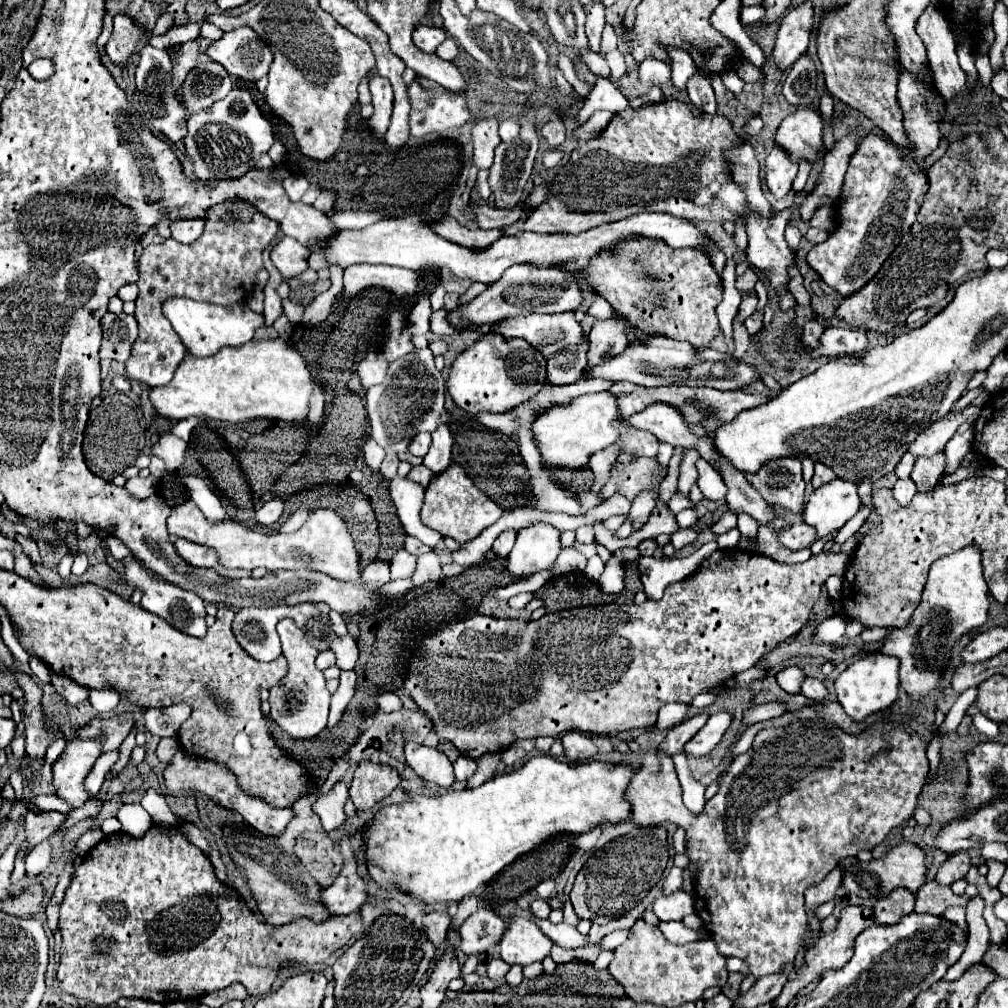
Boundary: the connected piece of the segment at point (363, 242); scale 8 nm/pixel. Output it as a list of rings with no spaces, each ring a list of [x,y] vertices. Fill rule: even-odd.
[[[635,214],[635,216],[629,216],[629,218],[623,218],[623,220],[617,220],[613,224],[603,224],[603,226],[597,226],[593,230],[587,230],[587,232],[581,232],[581,234],[537,234],[537,232],[521,232],[521,234],[515,234],[515,236],[507,236],[503,234],[499,240],[495,240],[491,246],[487,248],[481,248],[481,250],[473,250],[473,248],[465,248],[465,246],[459,246],[459,244],[453,244],[441,236],[437,236],[435,232],[429,230],[427,222],[423,222],[419,216],[407,216],[407,218],[387,218],[387,220],[381,220],[369,228],[363,228],[363,230],[341,230],[337,234],[337,238],[333,238],[327,246],[317,246],[317,250],[311,252],[311,260],[317,264],[317,268],[323,268],[323,266],[331,266],[331,264],[339,264],[341,268],[347,268],[351,264],[359,264],[359,262],[367,262],[367,264],[389,264],[389,266],[401,266],[401,268],[411,268],[411,270],[441,270],[443,266],[447,266],[457,278],[469,278],[469,280],[477,280],[477,282],[483,282],[483,284],[493,284],[495,280],[501,278],[501,274],[513,266],[513,264],[529,264],[533,262],[535,266],[569,266],[569,270],[583,270],[589,260],[605,250],[605,248],[611,248],[613,244],[617,244],[619,240],[625,240],[625,238],[631,238],[631,236],[649,236],[649,238],[659,238],[663,242],[667,242],[669,246],[673,248],[689,248],[689,246],[701,246],[709,256],[711,256],[711,262],[715,266],[717,272],[723,270],[725,266],[725,254],[719,250],[717,245],[705,232],[701,232],[699,228],[695,228],[689,220],[681,220],[681,218],[675,218],[675,216],[669,216],[669,214]]]

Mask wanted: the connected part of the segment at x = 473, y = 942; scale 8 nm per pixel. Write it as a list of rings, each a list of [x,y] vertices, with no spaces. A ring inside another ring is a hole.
[[[479,908],[465,920],[465,924],[459,930],[461,934],[459,950],[467,956],[473,956],[483,954],[487,948],[494,946],[493,958],[499,959],[499,942],[505,930],[507,924],[491,908]]]

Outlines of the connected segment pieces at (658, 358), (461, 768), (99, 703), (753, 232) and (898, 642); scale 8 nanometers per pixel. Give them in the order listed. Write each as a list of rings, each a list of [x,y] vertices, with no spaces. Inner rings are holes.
[[[651,336],[649,340],[635,340],[629,342],[625,352],[619,354],[617,358],[609,358],[599,366],[593,366],[593,370],[585,370],[585,378],[603,378],[611,382],[631,382],[639,386],[709,386],[717,390],[737,390],[745,384],[751,384],[753,380],[759,378],[759,374],[743,364],[737,362],[735,358],[717,352],[713,348],[703,348],[697,350],[689,342],[677,342],[671,338],[661,338],[661,336]],[[715,364],[725,364],[727,366],[727,376],[715,376]]]
[[[459,756],[457,760],[455,760],[455,778],[457,780],[467,780],[467,778],[471,778],[473,774],[475,774],[475,760],[469,760],[467,756]]]
[[[89,690],[89,702],[97,712],[111,712],[119,704],[121,696],[113,690]]]
[[[793,205],[789,208],[785,208],[783,212],[779,214],[773,214],[771,220],[763,220],[763,218],[757,218],[755,214],[749,214],[747,216],[747,234],[749,234],[749,246],[747,246],[747,260],[757,268],[757,270],[767,270],[765,276],[767,280],[773,284],[773,288],[781,294],[781,310],[789,310],[795,306],[795,298],[789,294],[787,290],[787,266],[795,260],[795,252],[787,246],[785,238],[783,238],[783,230],[787,226],[790,217],[797,208]]]
[[[965,546],[959,552],[939,558],[931,566],[921,604],[913,612],[909,626],[901,630],[893,630],[885,638],[885,644],[881,646],[883,654],[891,654],[901,660],[899,680],[901,680],[901,688],[909,696],[923,700],[927,694],[931,694],[941,686],[945,670],[951,662],[953,646],[967,632],[981,628],[985,624],[989,604],[991,604],[989,588],[983,578],[979,546]]]

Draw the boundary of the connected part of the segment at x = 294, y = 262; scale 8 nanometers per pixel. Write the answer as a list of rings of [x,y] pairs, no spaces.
[[[283,236],[281,242],[271,250],[271,260],[279,268],[285,280],[307,270],[307,258],[309,258],[309,250],[297,240],[287,236]]]

